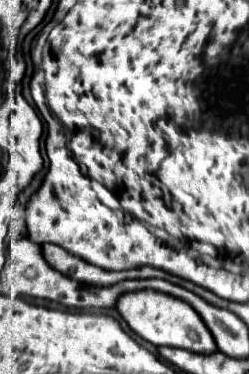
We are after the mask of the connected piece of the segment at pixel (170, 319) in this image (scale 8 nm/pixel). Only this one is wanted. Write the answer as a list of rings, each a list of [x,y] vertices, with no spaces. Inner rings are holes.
[[[152,289],[124,293],[116,301],[116,309],[136,335],[140,335],[142,339],[146,339],[148,343],[156,347],[168,345],[168,347],[180,347],[186,351],[194,351],[194,353],[214,353],[218,349],[210,331],[202,323],[200,315],[190,305],[186,305],[182,299],[176,299],[172,295],[158,293]]]

